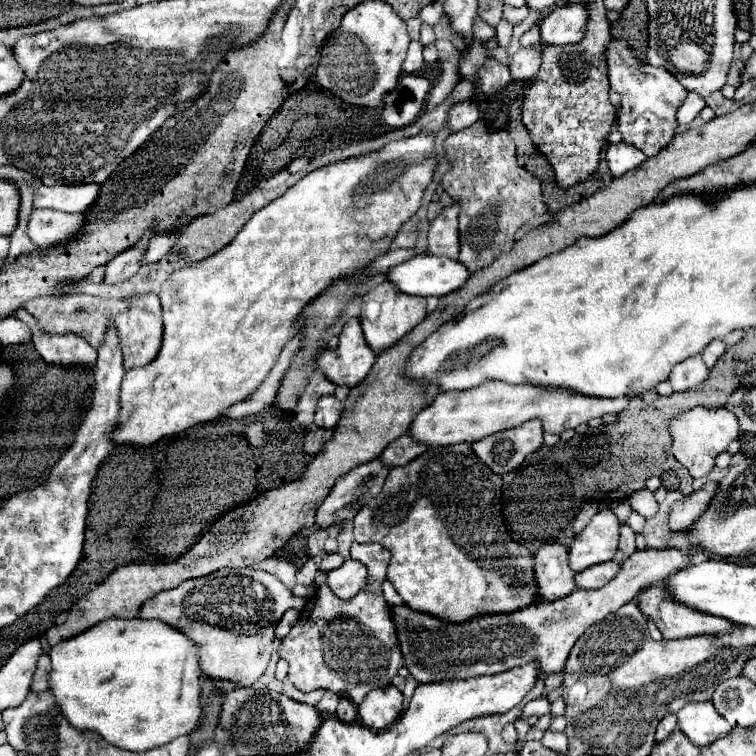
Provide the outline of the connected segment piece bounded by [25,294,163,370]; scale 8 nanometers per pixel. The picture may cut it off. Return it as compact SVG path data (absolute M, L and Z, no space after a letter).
M83 294L71 298L51 298L41 296L33 298L25 304L25 310L39 322L39 326L51 334L77 334L83 336L93 348L99 348L105 340L105 330L109 324L117 328L117 336L121 340L123 366L131 370L133 366L145 366L159 354L163 340L163 320L161 320L161 302L157 294L141 294L131 298L105 301L105 304L93 302Z

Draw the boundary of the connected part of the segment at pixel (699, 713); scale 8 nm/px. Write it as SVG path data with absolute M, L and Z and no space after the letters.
M711 702L687 704L683 710L677 712L679 724L677 728L695 744L695 746L709 746L711 742L727 736L733 732L733 726L723 720Z

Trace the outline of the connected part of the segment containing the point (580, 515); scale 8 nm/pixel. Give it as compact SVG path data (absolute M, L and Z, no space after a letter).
M587 502L587 504L583 504L583 506L579 508L579 512L577 512L577 516L575 516L575 522L573 522L573 532L575 532L575 534L579 534L579 532L589 524L593 512L597 512L597 504L595 504L595 502Z

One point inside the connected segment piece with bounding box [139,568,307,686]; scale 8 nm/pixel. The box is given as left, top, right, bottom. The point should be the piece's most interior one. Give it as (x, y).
(232, 614)

